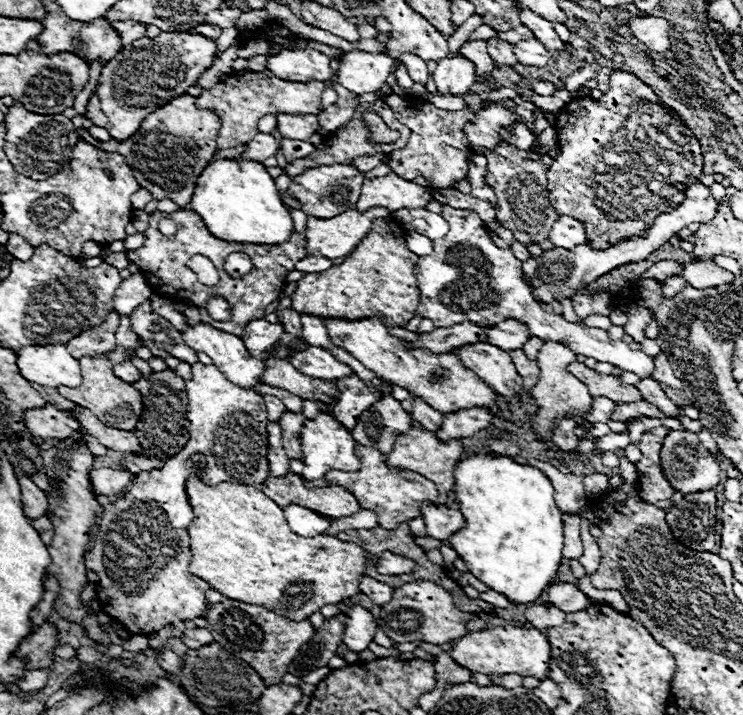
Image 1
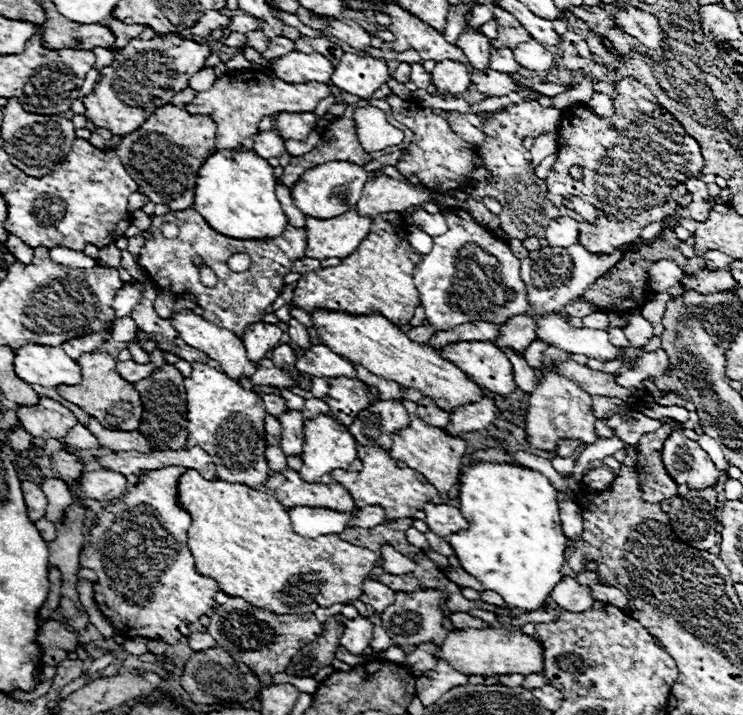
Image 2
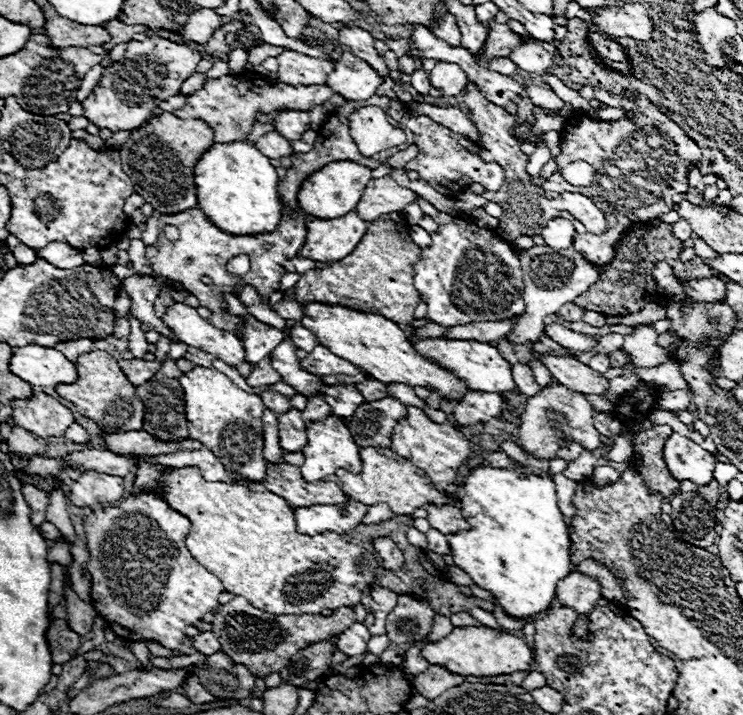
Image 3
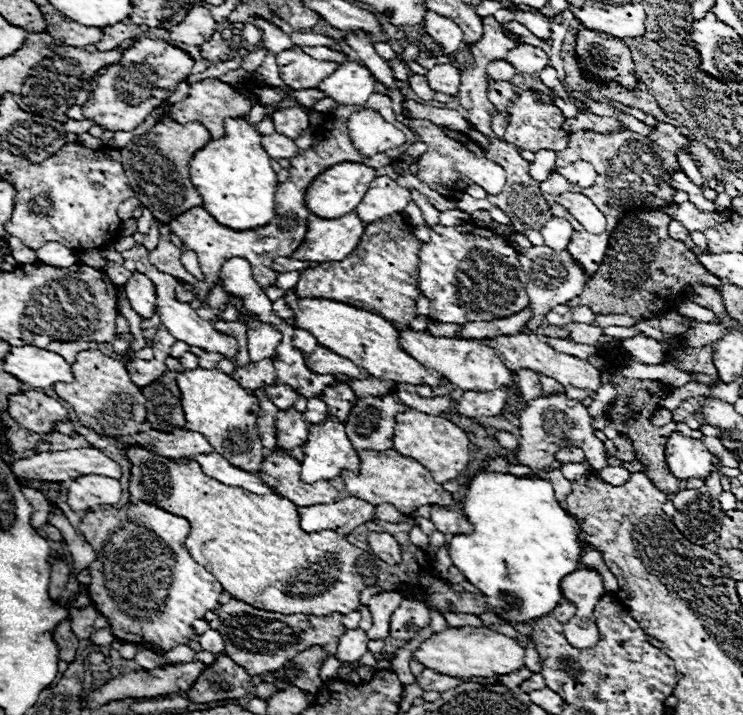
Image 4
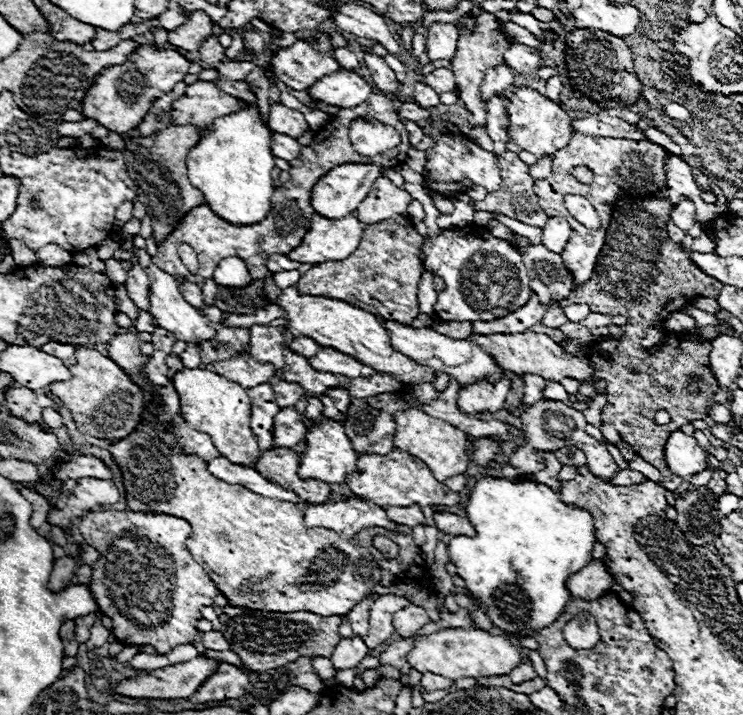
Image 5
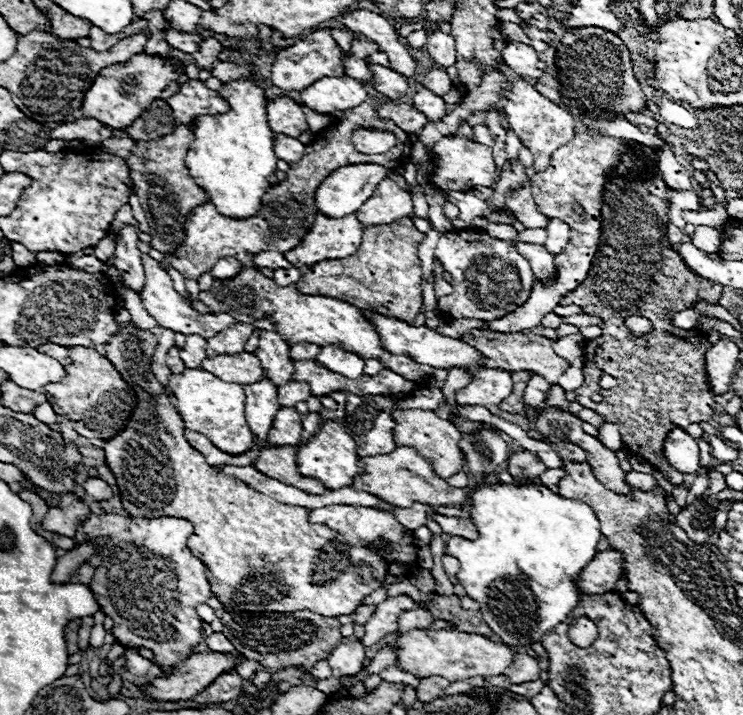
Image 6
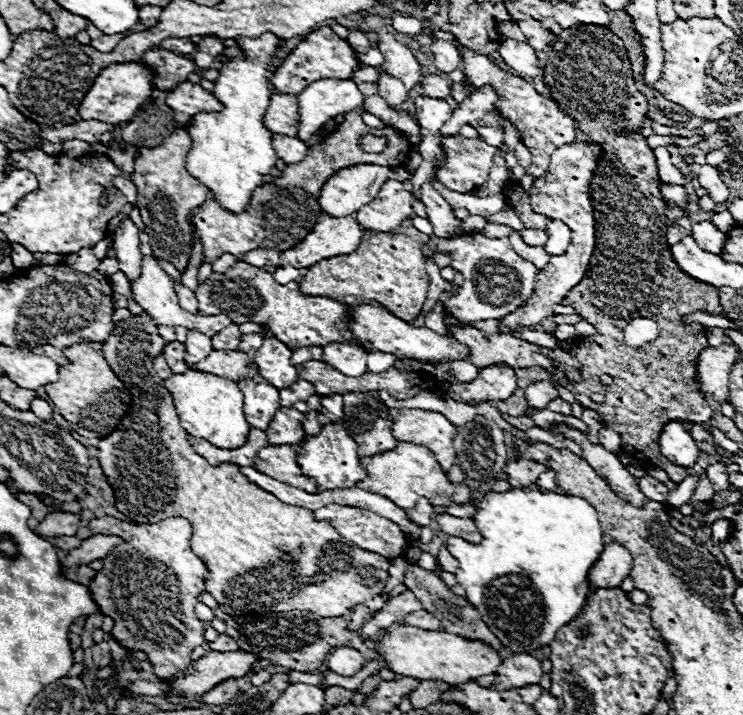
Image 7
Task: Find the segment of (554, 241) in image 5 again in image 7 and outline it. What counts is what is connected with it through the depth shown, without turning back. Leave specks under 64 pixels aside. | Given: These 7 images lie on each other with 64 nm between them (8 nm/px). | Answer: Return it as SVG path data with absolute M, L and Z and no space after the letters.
M549 220L548 228L546 228L546 234L548 234L548 242L546 242L546 252L552 254L552 256L560 256L566 252L566 246L571 241L571 230L560 220Z

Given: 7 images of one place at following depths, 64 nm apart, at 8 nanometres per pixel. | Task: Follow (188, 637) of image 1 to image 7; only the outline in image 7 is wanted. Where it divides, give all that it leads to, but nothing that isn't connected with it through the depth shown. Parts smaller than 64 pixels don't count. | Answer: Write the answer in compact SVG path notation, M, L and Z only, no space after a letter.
M220 634L214 642L208 642L208 644L210 644L210 650L214 652L236 652L238 650L238 644L230 640L230 636L226 634Z

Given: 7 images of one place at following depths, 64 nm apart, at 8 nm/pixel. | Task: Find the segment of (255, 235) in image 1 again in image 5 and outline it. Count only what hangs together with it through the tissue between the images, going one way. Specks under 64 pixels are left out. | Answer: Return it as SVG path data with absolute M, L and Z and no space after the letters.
M246 104L244 110L234 112L230 116L222 116L214 120L214 130L202 128L202 138L200 142L190 150L186 162L188 162L188 178L194 188L202 190L206 204L214 214L224 218L230 224L238 226L248 226L248 224L258 224L262 222L270 208L272 208L272 194L274 194L274 180L272 180L272 168L274 168L274 156L270 154L270 130L262 126L258 110L254 110L250 104Z

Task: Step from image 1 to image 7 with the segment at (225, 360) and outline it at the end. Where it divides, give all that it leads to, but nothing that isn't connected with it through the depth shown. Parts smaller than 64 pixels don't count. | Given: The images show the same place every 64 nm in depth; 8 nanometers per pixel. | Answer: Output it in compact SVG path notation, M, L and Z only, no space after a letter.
M144 256L144 258L142 258L142 274L140 274L140 278L138 278L136 282L130 284L130 288L132 288L132 294L134 294L136 302L138 302L138 304L146 310L146 314L150 314L160 326L172 326L172 328L184 326L186 330L198 330L198 332L202 332L202 334L206 334L206 336L214 336L214 334L218 334L222 328L226 328L226 326L230 324L230 318L226 318L226 314L202 316L202 314L198 314L198 312L186 312L186 310L182 310L180 304L178 304L178 296L176 296L176 292L174 292L174 288L172 288L170 276L158 266L156 258L152 258L152 256Z

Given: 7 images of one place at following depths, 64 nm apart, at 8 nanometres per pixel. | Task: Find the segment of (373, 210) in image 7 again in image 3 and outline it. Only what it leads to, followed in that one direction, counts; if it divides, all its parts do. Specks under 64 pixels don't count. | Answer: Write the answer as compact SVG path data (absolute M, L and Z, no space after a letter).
M390 176L372 178L366 184L366 190L362 192L356 212L362 220L372 222L372 220L380 218L382 214L402 212L402 208L416 202L416 198L418 198L416 192L398 186Z

